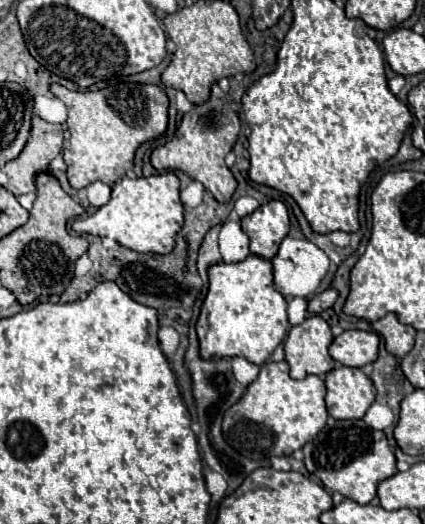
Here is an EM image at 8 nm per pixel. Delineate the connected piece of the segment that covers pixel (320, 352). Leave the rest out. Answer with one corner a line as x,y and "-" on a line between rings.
309,316
299,326
293,326
287,334
285,360
289,364
291,378
305,378
309,374
327,374
335,368
335,360
327,348
333,340
329,324
321,316

